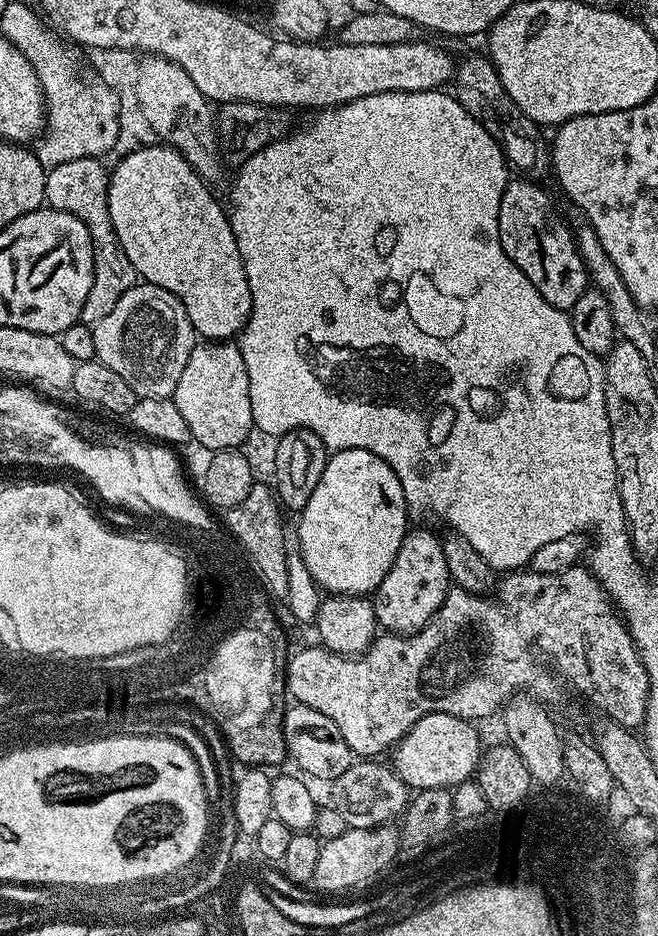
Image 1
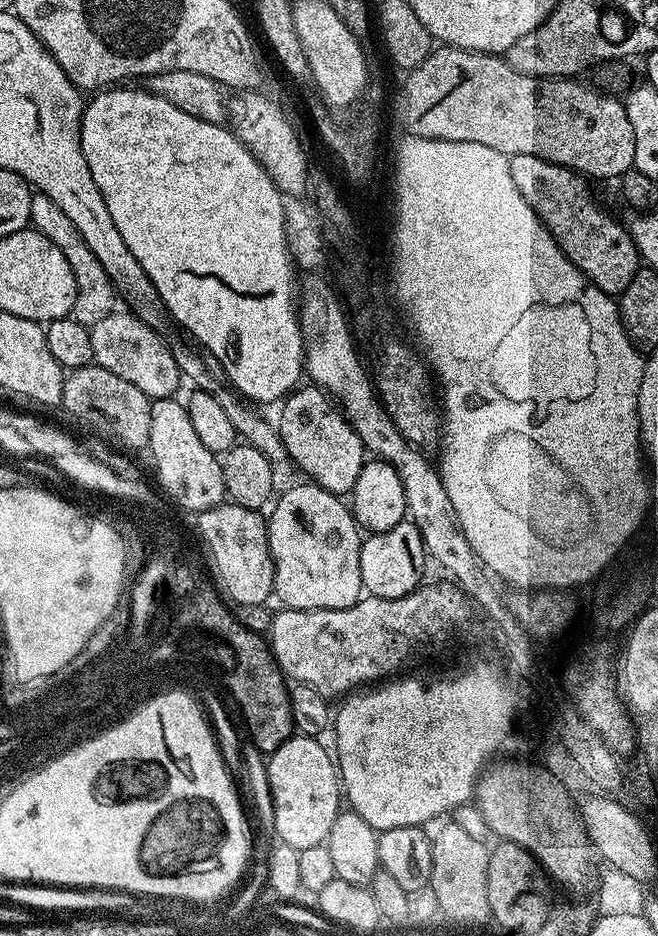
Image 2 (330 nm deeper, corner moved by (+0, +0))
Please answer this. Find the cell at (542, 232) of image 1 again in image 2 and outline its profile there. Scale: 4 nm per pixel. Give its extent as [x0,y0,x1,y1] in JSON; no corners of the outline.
[508,154,642,297]

